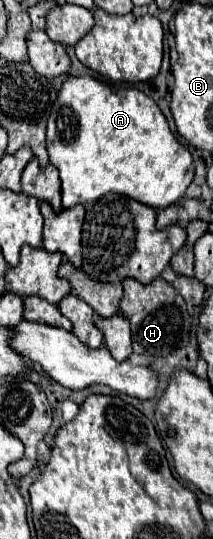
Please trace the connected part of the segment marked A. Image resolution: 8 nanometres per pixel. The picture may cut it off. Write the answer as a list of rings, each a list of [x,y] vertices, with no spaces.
[[[70,76],[48,118],[48,154],[62,180],[62,206],[90,204],[114,192],[154,210],[184,198],[194,180],[192,154],[176,140],[158,104],[136,88],[112,90],[92,76]]]

